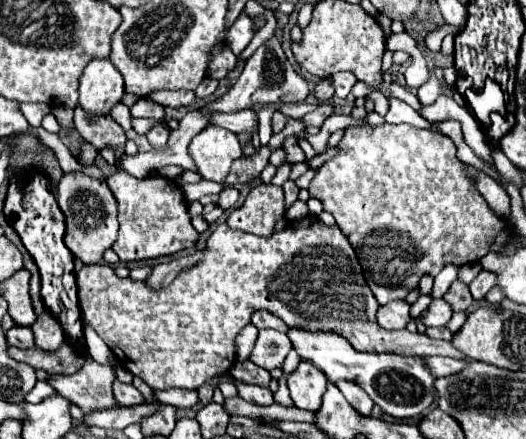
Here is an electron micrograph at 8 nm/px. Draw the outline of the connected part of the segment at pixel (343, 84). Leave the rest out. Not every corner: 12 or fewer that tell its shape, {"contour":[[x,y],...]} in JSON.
{"contour":[[350,72],[330,74],[336,96],[346,98],[356,78]]}

